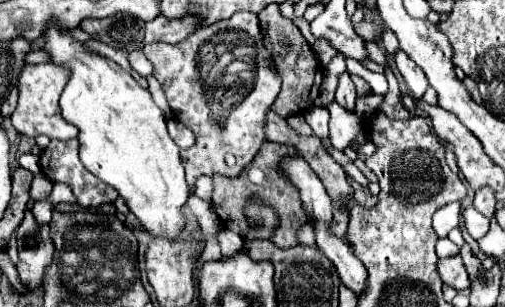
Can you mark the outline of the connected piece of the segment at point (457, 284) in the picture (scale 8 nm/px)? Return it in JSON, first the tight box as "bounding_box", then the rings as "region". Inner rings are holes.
{"bounding_box":[437,257,471,291],"region":[[[449,257],[449,259],[441,259],[437,263],[437,271],[441,275],[441,281],[455,287],[457,291],[465,291],[469,289],[471,281],[469,281],[469,273],[461,261],[461,257]]]}

